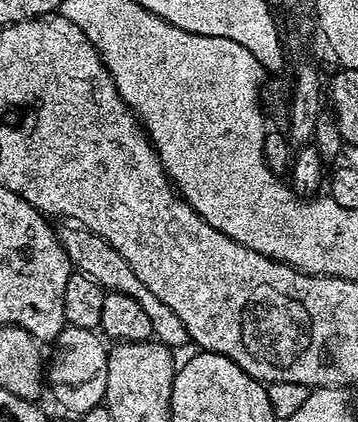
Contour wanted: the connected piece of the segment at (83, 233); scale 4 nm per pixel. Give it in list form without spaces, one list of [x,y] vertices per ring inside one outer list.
[[[64,224],[62,228],[60,226],[58,233],[66,256],[77,271],[92,277],[107,291],[128,294],[129,297],[136,299],[136,302],[143,307],[144,314],[147,314],[148,318],[151,319],[153,337],[159,343],[171,350],[179,350],[178,348],[186,344],[189,345],[191,339],[180,318],[167,305],[162,303],[160,298],[156,297],[156,294],[148,290],[144,282],[141,282],[140,278],[136,277],[136,272],[132,270],[129,262],[118,251],[113,250],[112,246],[108,245],[108,242],[105,242],[96,233],[72,224]]]

